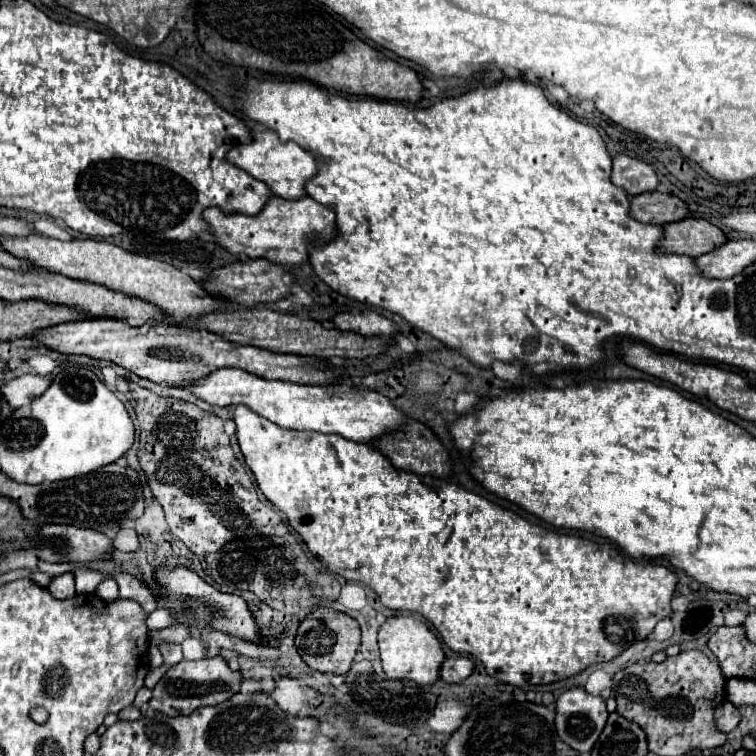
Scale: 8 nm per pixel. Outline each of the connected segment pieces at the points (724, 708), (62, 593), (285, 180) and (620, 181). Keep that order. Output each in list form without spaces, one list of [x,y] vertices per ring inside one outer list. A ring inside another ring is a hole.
[[[723,701],[715,713],[715,725],[719,725],[723,733],[731,733],[739,721],[741,721],[739,709],[731,705],[731,701]]]
[[[63,573],[63,575],[55,575],[51,577],[47,591],[55,597],[55,599],[71,599],[75,597],[75,575],[73,573]]]
[[[251,129],[253,141],[249,145],[237,145],[227,153],[227,161],[233,165],[245,169],[255,177],[257,181],[263,181],[273,195],[283,197],[283,199],[299,199],[305,197],[305,181],[311,179],[317,173],[317,163],[311,153],[305,149],[299,149],[297,143],[281,143],[279,137],[273,131],[263,131],[263,129]]]
[[[619,153],[613,157],[613,171],[611,171],[611,181],[625,189],[627,195],[639,195],[645,191],[653,191],[659,185],[659,179],[651,165],[647,165],[641,159],[627,157]]]

